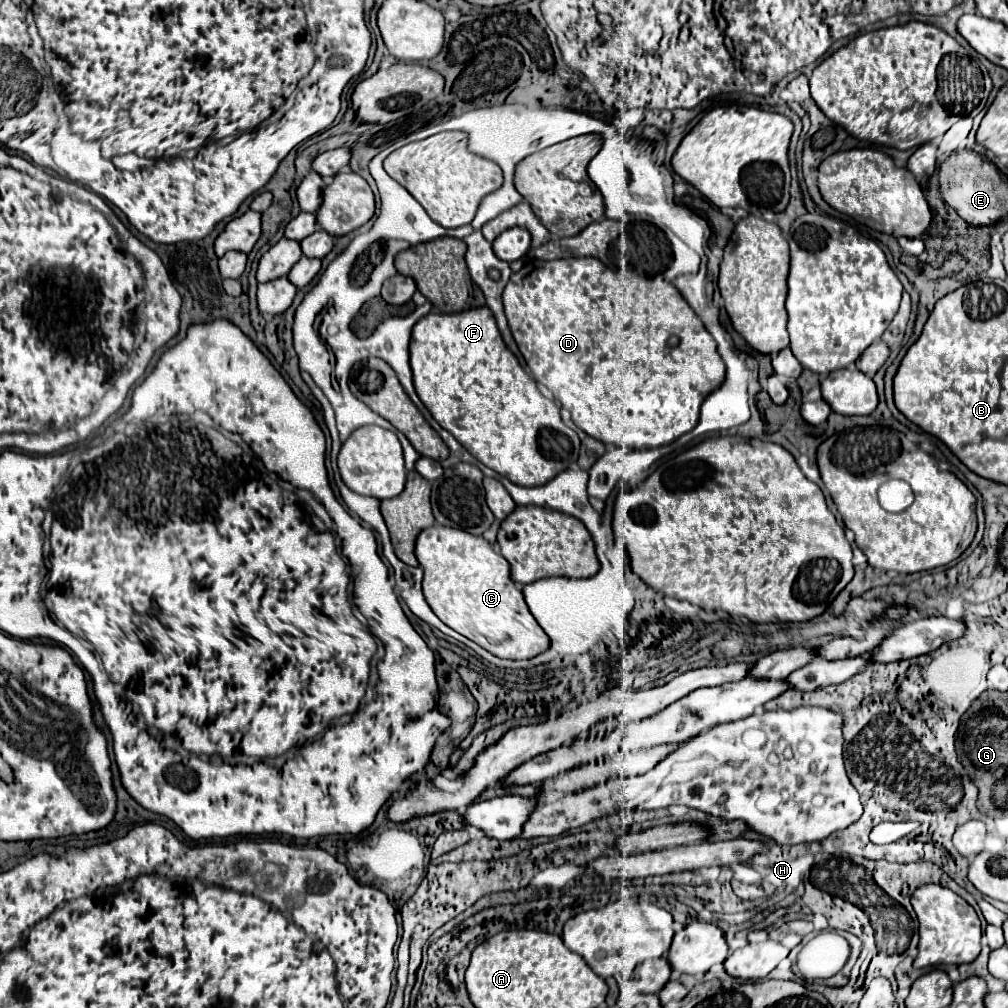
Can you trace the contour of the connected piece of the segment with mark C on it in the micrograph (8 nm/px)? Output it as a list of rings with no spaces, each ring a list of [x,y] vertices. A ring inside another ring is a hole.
[[[433,525],[419,533],[415,543],[415,555],[423,569],[423,595],[435,615],[451,629],[501,659],[531,659],[533,655],[539,655],[549,647],[547,633],[539,627],[539,623],[535,623],[535,617],[531,615],[531,611],[527,611],[521,589],[509,577],[507,559],[495,553],[483,537],[475,537],[467,531],[453,527]]]

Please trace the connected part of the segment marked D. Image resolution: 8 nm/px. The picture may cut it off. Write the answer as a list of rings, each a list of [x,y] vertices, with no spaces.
[[[569,257],[557,261],[529,259],[521,271],[511,275],[503,291],[503,305],[505,305],[509,329],[521,351],[521,357],[517,359],[521,367],[534,379],[541,393],[558,405],[562,421],[566,426],[577,425],[579,429],[583,429],[587,435],[591,435],[601,443],[613,443],[629,449],[651,449],[651,447],[669,445],[673,439],[681,437],[683,433],[691,431],[691,427],[695,427],[695,423],[699,421],[699,407],[705,395],[715,391],[715,387],[719,387],[719,383],[723,383],[725,379],[725,363],[717,353],[717,345],[713,337],[707,333],[707,329],[703,327],[701,319],[693,313],[689,303],[681,297],[673,281],[674,279],[667,281],[661,275],[645,277],[645,275],[635,274],[635,271],[613,271],[607,269],[603,263],[599,263],[599,259],[595,257]]]

